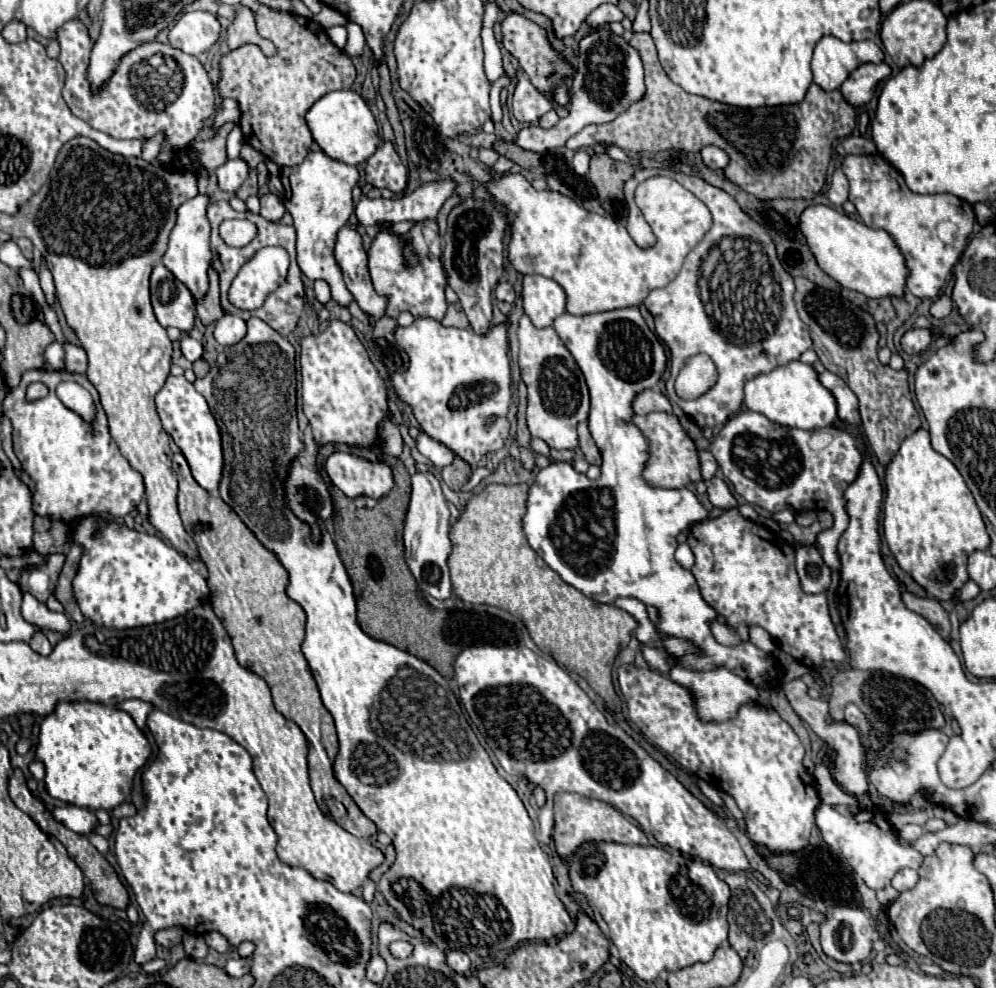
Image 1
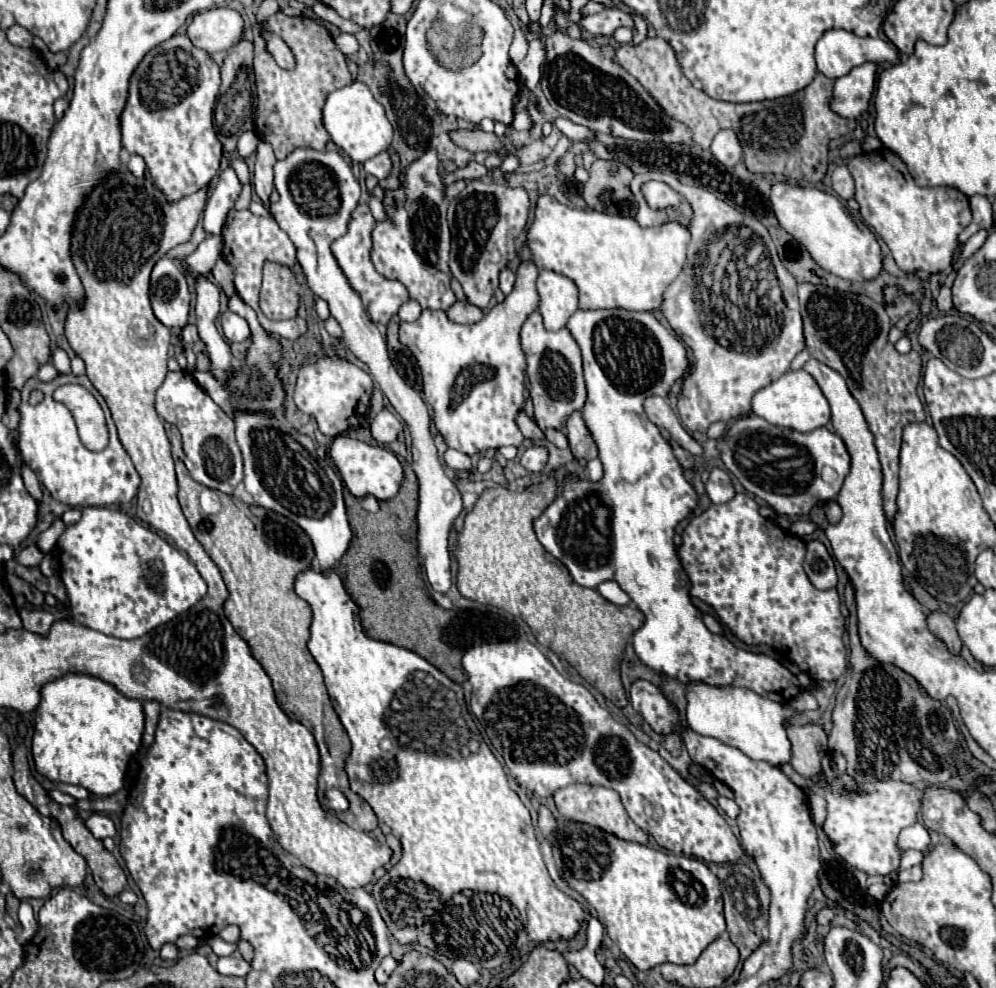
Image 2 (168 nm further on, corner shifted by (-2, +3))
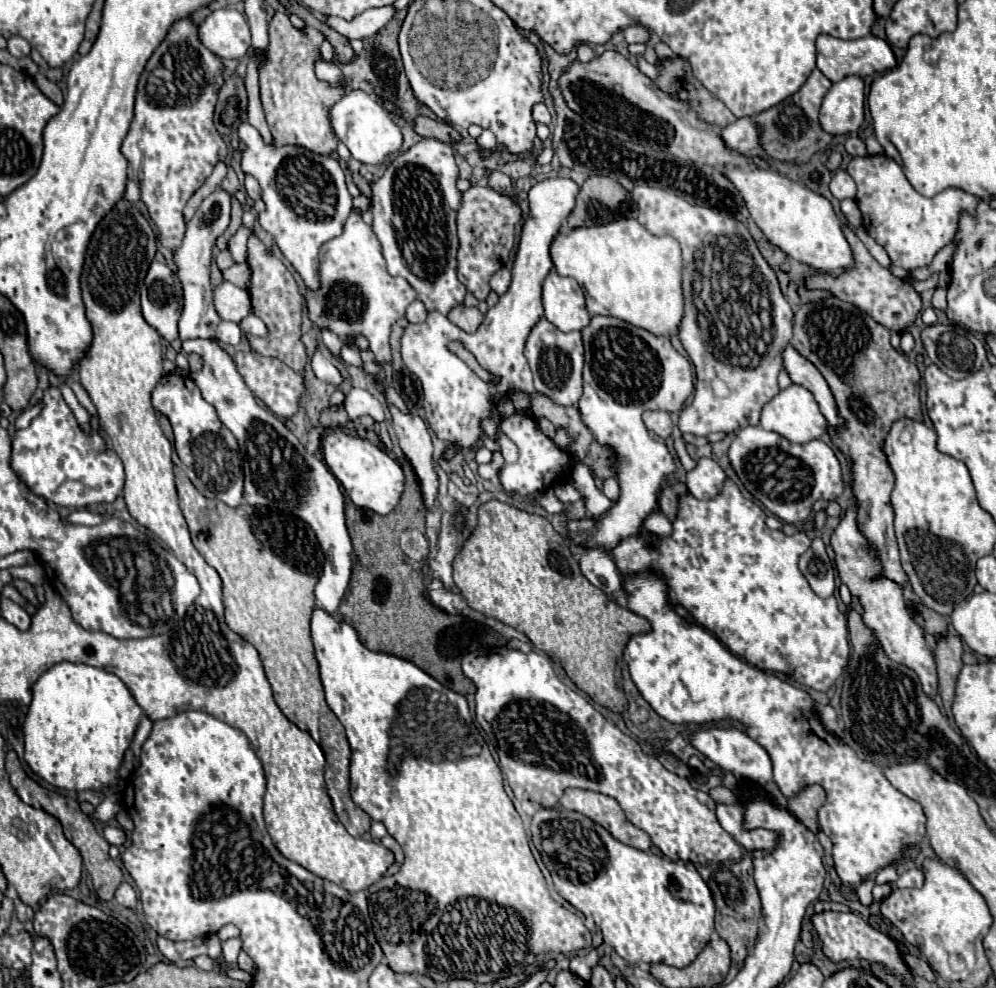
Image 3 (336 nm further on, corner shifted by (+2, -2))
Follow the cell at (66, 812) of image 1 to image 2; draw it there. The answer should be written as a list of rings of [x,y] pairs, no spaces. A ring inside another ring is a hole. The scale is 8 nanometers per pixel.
[[[92,813],[86,819],[86,825],[92,831],[92,835],[98,837],[98,839],[106,839],[106,837],[114,837],[116,835],[116,827],[114,827],[112,819],[108,815],[104,815],[104,813]]]

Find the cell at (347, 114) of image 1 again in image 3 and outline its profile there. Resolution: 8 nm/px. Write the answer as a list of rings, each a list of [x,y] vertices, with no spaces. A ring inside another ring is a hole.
[[[350,90],[330,108],[330,124],[340,142],[344,142],[352,154],[362,164],[378,164],[390,154],[398,152],[402,146],[402,134],[398,126],[390,120],[388,112],[362,90]]]

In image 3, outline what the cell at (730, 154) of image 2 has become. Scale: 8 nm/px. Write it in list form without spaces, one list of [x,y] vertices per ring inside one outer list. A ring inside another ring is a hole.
[[[740,118],[734,124],[722,128],[722,140],[726,148],[734,154],[748,154],[760,150],[758,146],[758,132],[752,118]]]

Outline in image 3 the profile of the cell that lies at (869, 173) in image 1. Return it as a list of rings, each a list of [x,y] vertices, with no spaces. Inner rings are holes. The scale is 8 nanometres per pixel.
[[[884,154],[852,158],[848,164],[848,174],[858,186],[856,204],[862,212],[864,228],[880,246],[884,246],[892,264],[906,270],[930,266],[934,254],[954,240],[960,212],[974,214],[978,206],[976,196],[958,188],[946,188],[932,198],[918,194],[904,176],[902,168]]]

